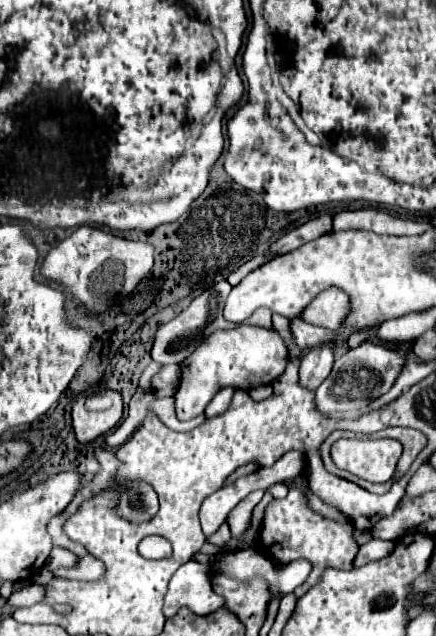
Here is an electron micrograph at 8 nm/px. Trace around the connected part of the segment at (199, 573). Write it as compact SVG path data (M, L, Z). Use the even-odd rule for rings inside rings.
M190 559L174 573L166 593L164 615L172 617L182 607L188 607L196 615L208 615L224 607L224 597L216 595L208 581L208 567Z

